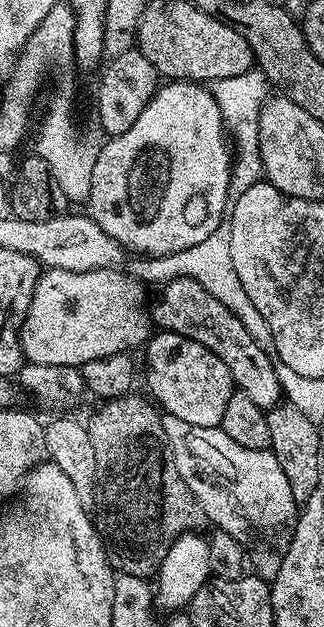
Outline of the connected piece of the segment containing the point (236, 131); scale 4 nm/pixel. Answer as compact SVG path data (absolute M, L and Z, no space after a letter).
M254 69L237 77L212 80L211 90L225 122L225 130L231 136L231 143L235 148L232 152L233 169L229 176L229 189L230 192L240 193L263 179L259 153L259 113L266 99L270 98L271 88L265 80L265 74Z

